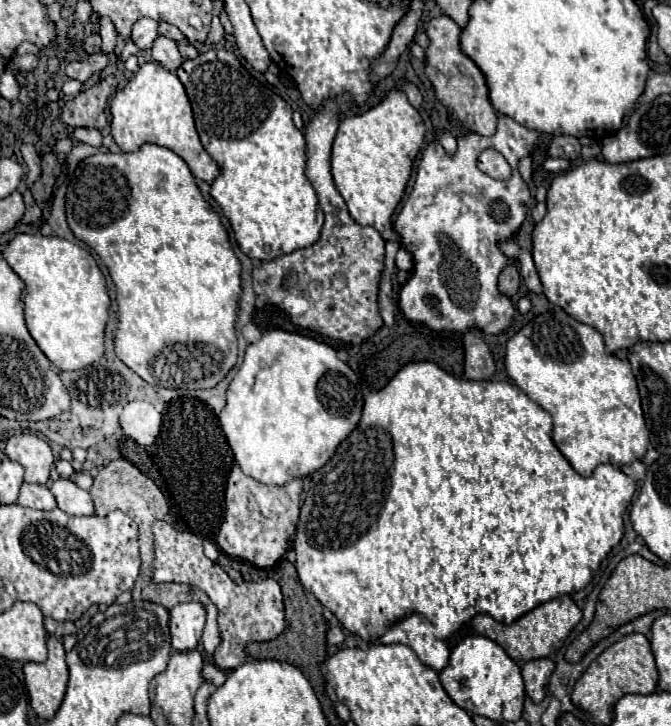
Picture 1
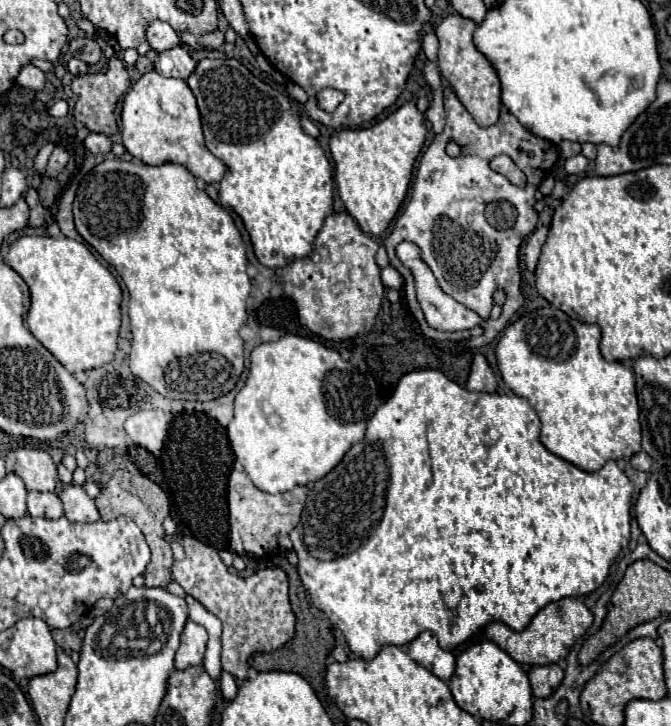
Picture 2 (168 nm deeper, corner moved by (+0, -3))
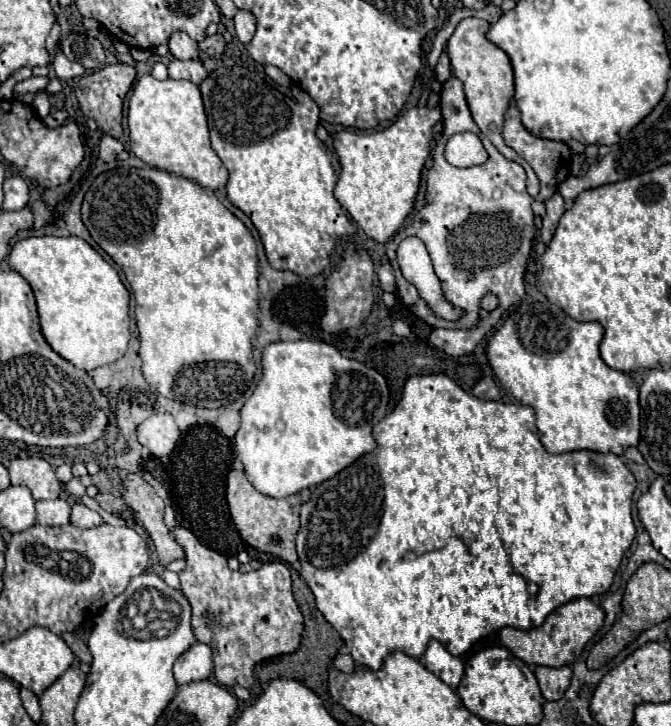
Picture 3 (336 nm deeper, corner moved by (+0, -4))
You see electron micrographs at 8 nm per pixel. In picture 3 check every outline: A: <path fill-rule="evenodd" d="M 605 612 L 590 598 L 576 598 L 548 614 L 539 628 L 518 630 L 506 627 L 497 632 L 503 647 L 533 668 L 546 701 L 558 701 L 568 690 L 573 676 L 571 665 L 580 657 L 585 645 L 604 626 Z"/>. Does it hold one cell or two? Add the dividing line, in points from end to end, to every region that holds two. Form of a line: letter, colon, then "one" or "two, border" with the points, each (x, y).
A: two, border (570, 666), (568, 664), (560, 666), (536, 665), (533, 668)

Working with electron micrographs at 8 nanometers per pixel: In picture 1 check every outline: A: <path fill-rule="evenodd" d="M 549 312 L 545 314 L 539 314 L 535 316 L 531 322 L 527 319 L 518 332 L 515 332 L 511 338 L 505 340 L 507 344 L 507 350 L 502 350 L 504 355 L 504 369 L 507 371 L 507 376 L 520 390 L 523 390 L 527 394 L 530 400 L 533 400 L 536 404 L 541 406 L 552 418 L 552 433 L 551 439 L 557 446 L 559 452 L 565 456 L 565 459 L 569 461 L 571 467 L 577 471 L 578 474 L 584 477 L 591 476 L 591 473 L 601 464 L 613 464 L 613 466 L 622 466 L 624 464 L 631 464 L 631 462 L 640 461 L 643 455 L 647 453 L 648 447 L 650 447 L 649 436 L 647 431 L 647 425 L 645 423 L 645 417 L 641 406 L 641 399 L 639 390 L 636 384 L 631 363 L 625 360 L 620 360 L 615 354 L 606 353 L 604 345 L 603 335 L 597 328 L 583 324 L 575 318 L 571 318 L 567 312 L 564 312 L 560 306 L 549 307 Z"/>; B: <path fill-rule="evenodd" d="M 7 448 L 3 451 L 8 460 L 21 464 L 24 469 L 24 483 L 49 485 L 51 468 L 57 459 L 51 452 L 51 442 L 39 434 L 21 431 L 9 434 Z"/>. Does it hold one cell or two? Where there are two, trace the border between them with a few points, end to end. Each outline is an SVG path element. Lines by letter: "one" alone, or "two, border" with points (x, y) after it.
A: one
B: one

